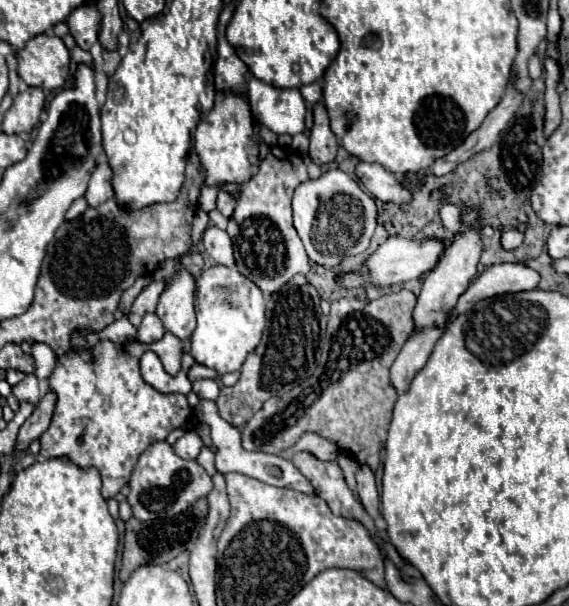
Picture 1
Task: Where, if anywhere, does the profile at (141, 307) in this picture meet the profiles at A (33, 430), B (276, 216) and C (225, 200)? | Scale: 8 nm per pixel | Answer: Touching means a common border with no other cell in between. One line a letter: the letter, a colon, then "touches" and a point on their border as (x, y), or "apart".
A: apart
B: apart
C: apart

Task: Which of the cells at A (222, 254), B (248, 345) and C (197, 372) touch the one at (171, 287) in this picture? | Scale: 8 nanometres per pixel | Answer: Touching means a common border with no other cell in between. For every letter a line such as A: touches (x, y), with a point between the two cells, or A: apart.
A: apart
B: touches (194, 309)
C: apart

